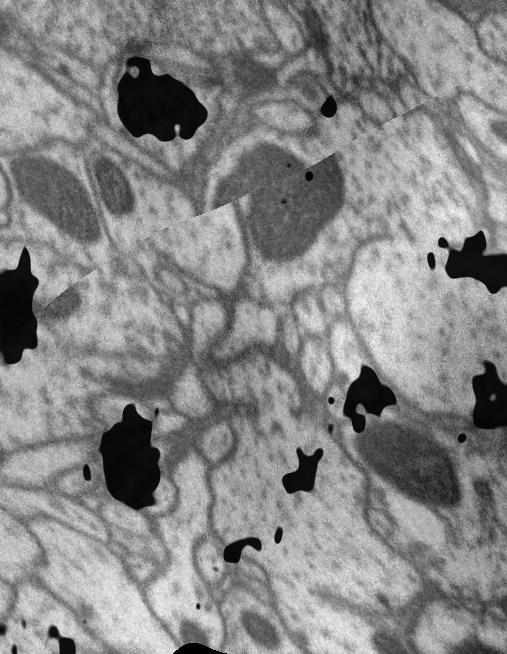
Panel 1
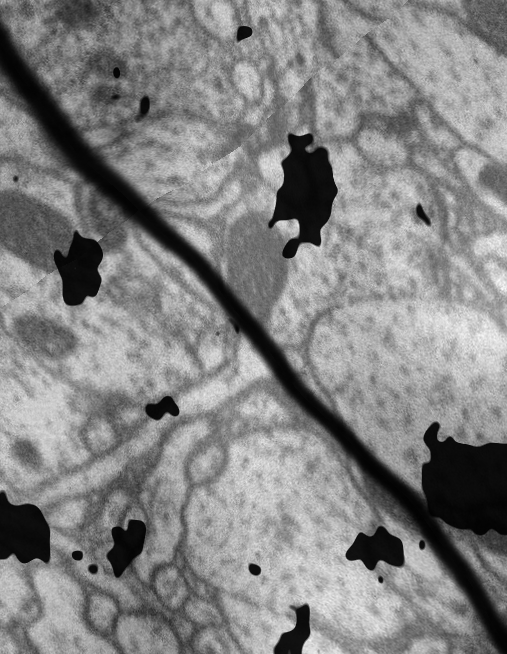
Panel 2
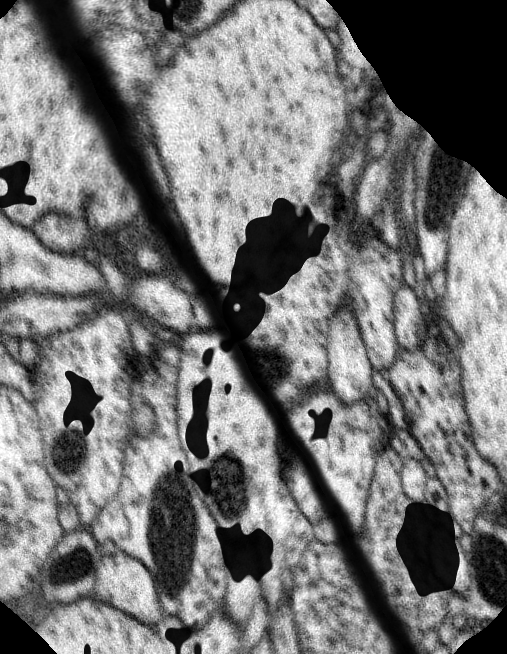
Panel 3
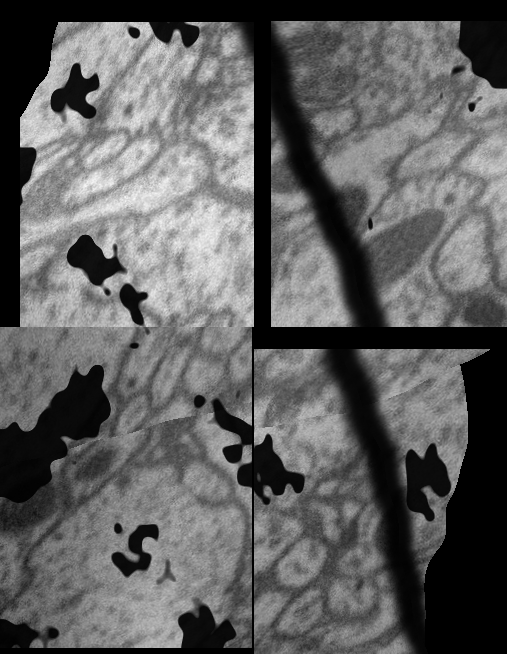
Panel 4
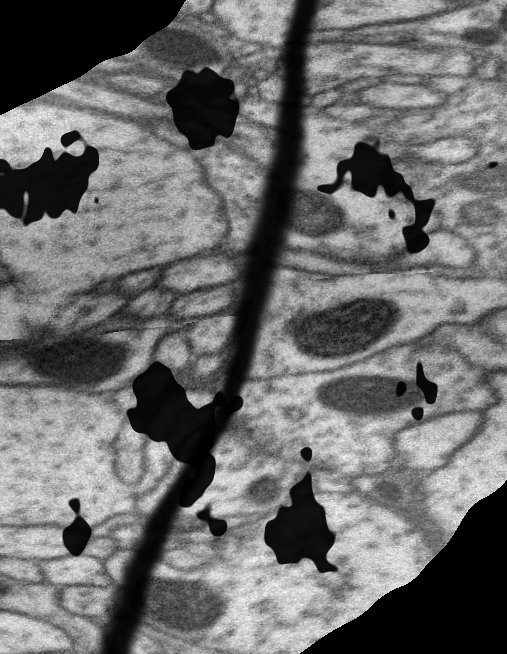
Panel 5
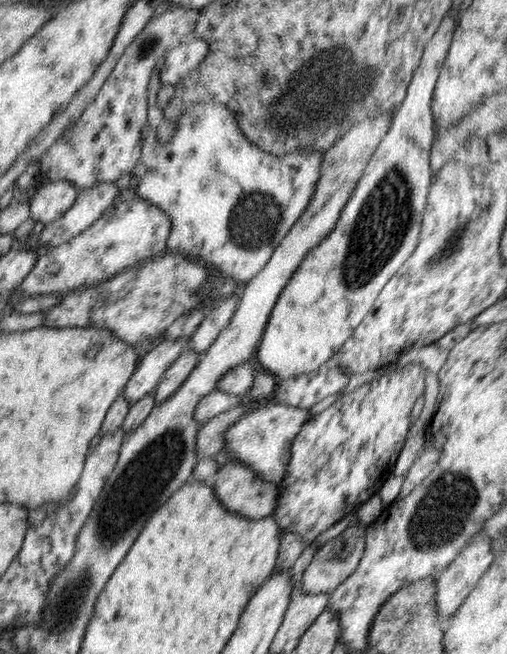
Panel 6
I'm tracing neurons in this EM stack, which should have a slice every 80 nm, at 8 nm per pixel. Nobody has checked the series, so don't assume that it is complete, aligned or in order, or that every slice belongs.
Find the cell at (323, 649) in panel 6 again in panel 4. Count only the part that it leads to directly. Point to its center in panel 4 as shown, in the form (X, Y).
(307, 606)

